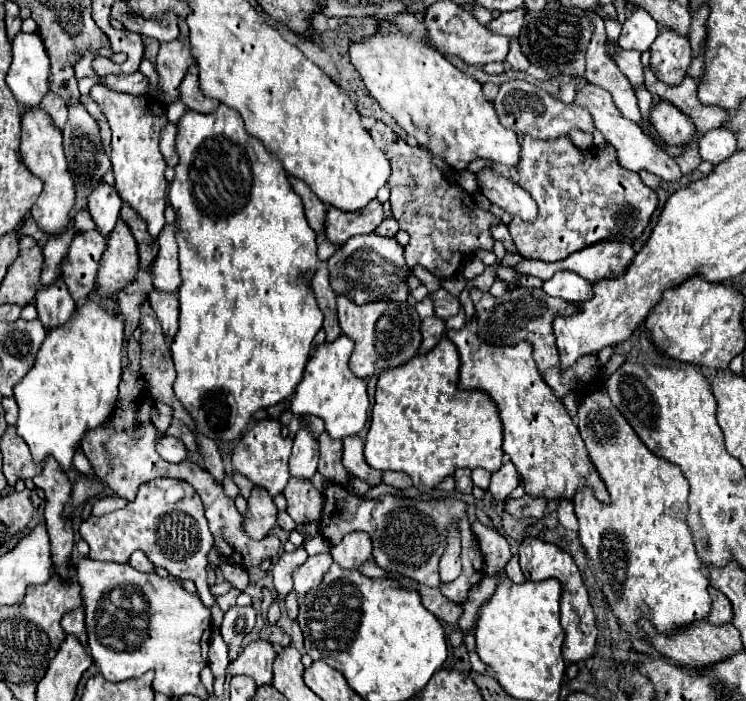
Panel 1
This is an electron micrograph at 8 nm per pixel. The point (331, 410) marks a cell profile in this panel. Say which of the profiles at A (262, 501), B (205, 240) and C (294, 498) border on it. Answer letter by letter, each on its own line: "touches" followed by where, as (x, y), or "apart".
A: apart
B: touches (303, 371)
C: apart

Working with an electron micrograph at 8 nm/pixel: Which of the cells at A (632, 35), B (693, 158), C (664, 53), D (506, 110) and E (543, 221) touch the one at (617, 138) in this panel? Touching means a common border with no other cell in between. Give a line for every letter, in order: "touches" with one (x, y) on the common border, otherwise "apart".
A: apart
B: touches (677, 164)
C: apart
D: touches (588, 110)
E: touches (618, 161)

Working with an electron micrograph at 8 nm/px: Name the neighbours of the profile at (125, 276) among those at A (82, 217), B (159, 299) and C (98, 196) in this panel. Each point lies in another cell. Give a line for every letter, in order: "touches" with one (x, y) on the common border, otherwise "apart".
A: apart
B: apart
C: touches (112, 229)

